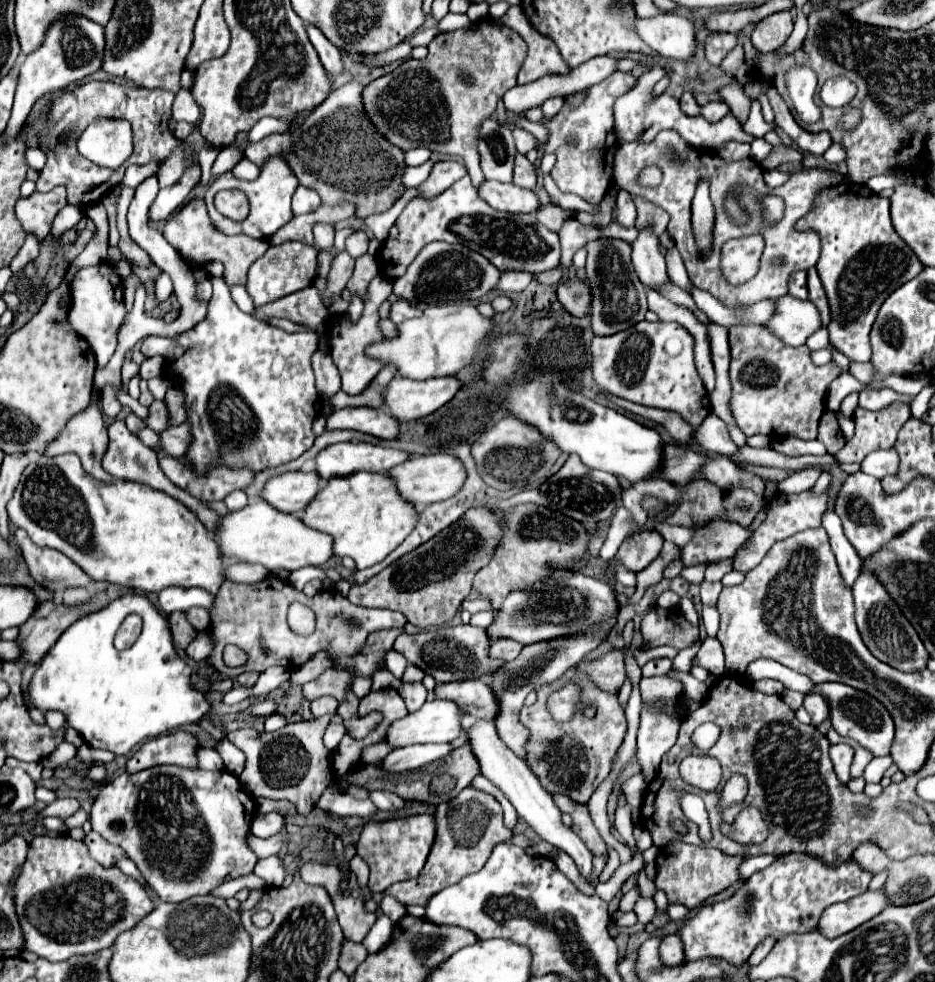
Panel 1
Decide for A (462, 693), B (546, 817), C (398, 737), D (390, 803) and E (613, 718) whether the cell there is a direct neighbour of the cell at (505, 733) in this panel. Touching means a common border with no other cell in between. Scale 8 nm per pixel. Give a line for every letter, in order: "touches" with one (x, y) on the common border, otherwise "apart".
A: touches (496, 699)
B: touches (506, 744)
C: apart
D: apart
E: touches (528, 732)

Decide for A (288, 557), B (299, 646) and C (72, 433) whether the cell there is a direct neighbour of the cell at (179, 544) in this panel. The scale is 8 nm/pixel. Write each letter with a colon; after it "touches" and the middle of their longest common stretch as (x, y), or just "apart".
A: touches (218, 546)
B: touches (220, 586)
C: touches (81, 466)

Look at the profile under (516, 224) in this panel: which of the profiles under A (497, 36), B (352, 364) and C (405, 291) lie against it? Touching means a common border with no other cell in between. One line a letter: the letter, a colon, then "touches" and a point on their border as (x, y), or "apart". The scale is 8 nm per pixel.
A: touches (471, 181)
B: touches (385, 277)
C: touches (451, 243)

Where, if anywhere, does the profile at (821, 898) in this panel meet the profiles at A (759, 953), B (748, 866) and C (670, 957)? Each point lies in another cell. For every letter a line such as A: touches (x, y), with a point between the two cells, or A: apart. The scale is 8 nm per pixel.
A: touches (759, 942)
B: touches (761, 869)
C: touches (683, 946)

